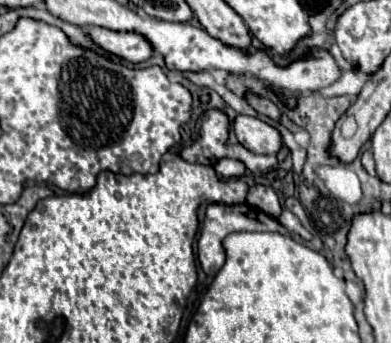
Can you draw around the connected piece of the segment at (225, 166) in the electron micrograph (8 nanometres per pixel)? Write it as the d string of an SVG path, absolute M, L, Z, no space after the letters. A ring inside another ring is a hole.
M220 159L216 165L214 165L216 173L224 179L232 179L232 177L242 177L244 171L246 171L246 165L242 165L242 161L238 159Z

